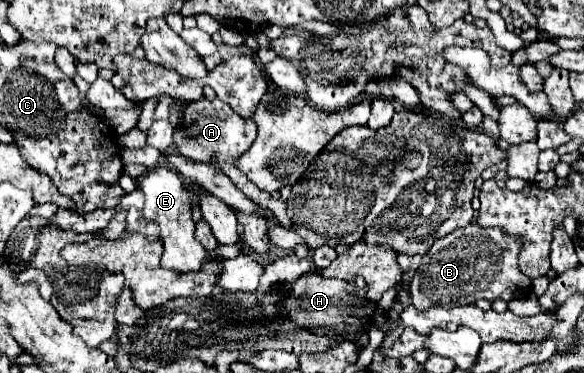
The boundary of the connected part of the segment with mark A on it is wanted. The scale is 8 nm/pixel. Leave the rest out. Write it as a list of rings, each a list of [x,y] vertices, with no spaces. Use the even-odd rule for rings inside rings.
[[[201,98],[195,102],[187,102],[173,126],[173,144],[177,154],[203,164],[217,164],[215,168],[221,170],[223,162],[237,162],[237,158],[249,148],[249,140],[255,138],[257,124],[251,118],[241,118],[231,110],[229,104],[221,102],[219,98],[209,100]]]

